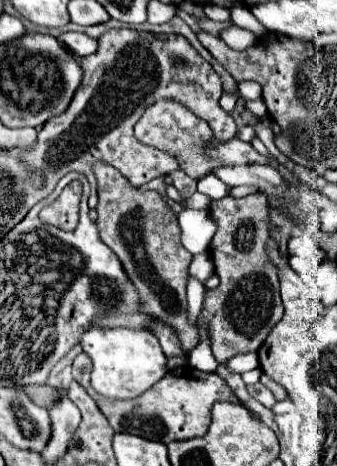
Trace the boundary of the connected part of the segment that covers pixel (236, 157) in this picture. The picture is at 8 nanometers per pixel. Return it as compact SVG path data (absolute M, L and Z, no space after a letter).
M157 101L135 125L135 137L139 143L145 143L149 147L161 149L177 159L179 169L185 171L189 177L199 179L213 171L213 167L221 165L249 165L249 163L269 163L263 155L259 155L251 143L241 141L239 137L233 137L229 141L213 141L211 127L193 115L187 107L175 103L175 101Z

